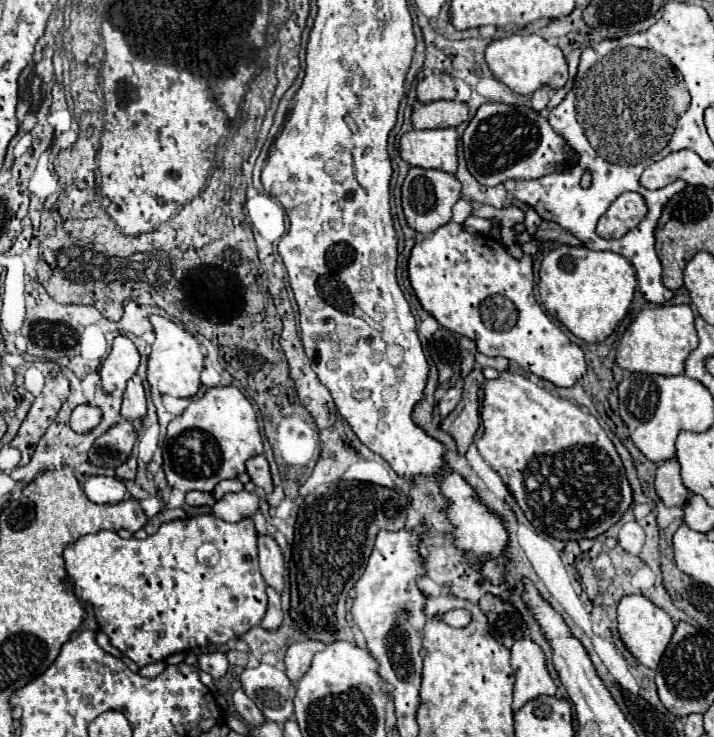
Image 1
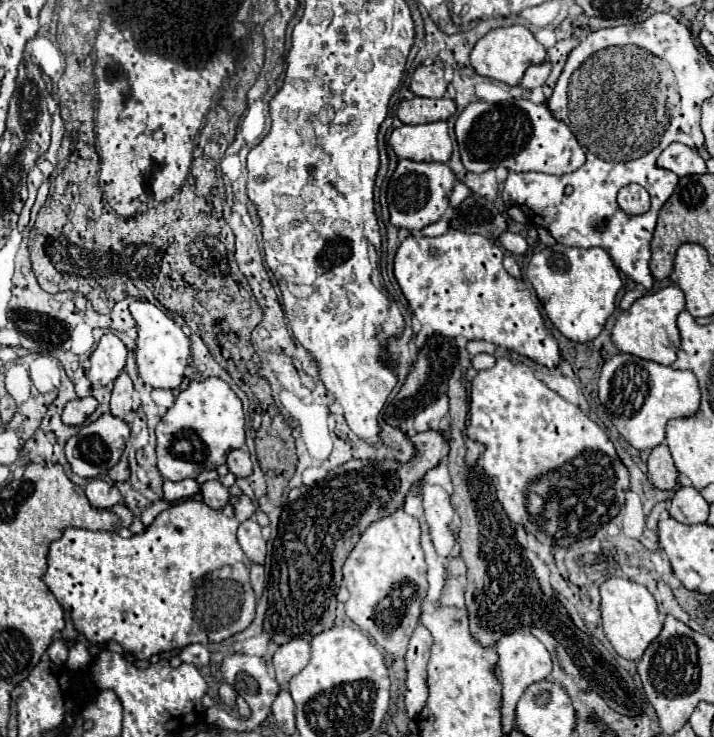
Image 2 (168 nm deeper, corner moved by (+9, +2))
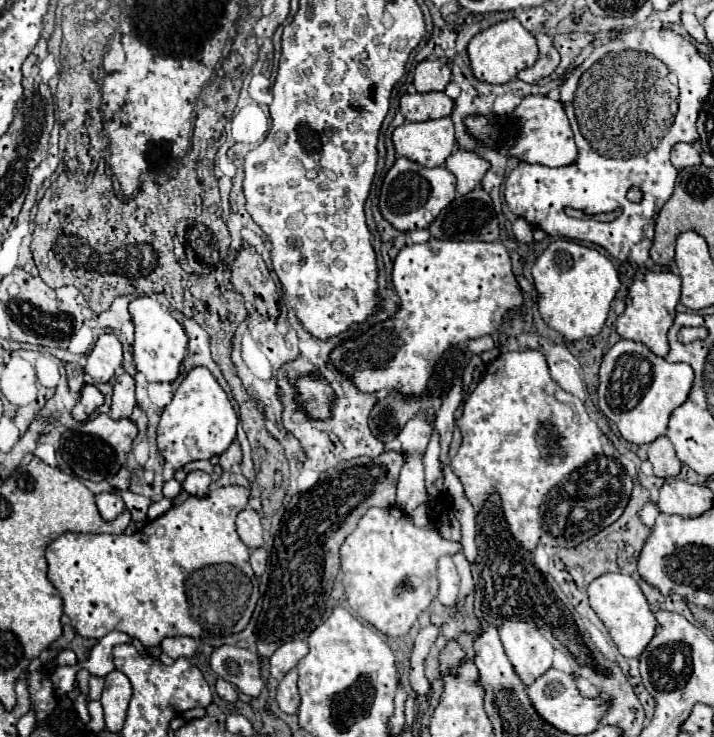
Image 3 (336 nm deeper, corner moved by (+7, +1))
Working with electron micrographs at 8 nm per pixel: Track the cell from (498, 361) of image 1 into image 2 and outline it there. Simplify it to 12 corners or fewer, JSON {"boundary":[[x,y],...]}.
{"boundary":[[468,341],[470,355],[494,353],[496,345],[488,341]]}

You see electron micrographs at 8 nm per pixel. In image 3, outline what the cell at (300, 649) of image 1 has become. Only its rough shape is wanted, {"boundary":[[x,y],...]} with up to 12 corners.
{"boundary":[[304,640],[282,644],[270,658],[270,674],[282,680],[308,654]]}

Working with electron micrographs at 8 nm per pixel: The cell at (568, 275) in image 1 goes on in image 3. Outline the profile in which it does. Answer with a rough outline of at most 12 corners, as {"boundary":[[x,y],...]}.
{"boundary":[[554,240],[532,266],[540,316],[600,334],[620,288],[604,254]]}

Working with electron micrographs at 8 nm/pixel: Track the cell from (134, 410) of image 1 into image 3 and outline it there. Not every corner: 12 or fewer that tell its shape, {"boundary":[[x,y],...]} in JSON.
{"boundary":[[134,378],[114,384],[110,416],[128,418],[136,408]]}

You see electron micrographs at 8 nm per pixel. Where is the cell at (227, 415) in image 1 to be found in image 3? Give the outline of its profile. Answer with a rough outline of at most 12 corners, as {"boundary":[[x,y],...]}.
{"boundary":[[208,368],[188,372],[158,422],[182,470],[224,454],[238,414]]}

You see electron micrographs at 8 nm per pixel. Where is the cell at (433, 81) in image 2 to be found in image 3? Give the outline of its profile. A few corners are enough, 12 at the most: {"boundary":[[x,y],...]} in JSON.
{"boundary":[[424,60],[414,70],[420,94],[442,92],[450,80],[450,66]]}

